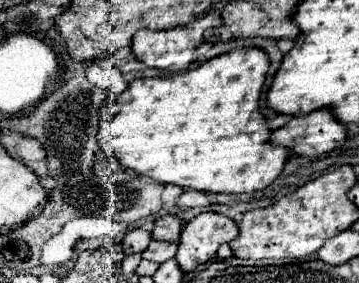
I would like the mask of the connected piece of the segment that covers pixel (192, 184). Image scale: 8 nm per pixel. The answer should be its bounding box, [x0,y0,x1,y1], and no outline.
[96,48,288,194]

